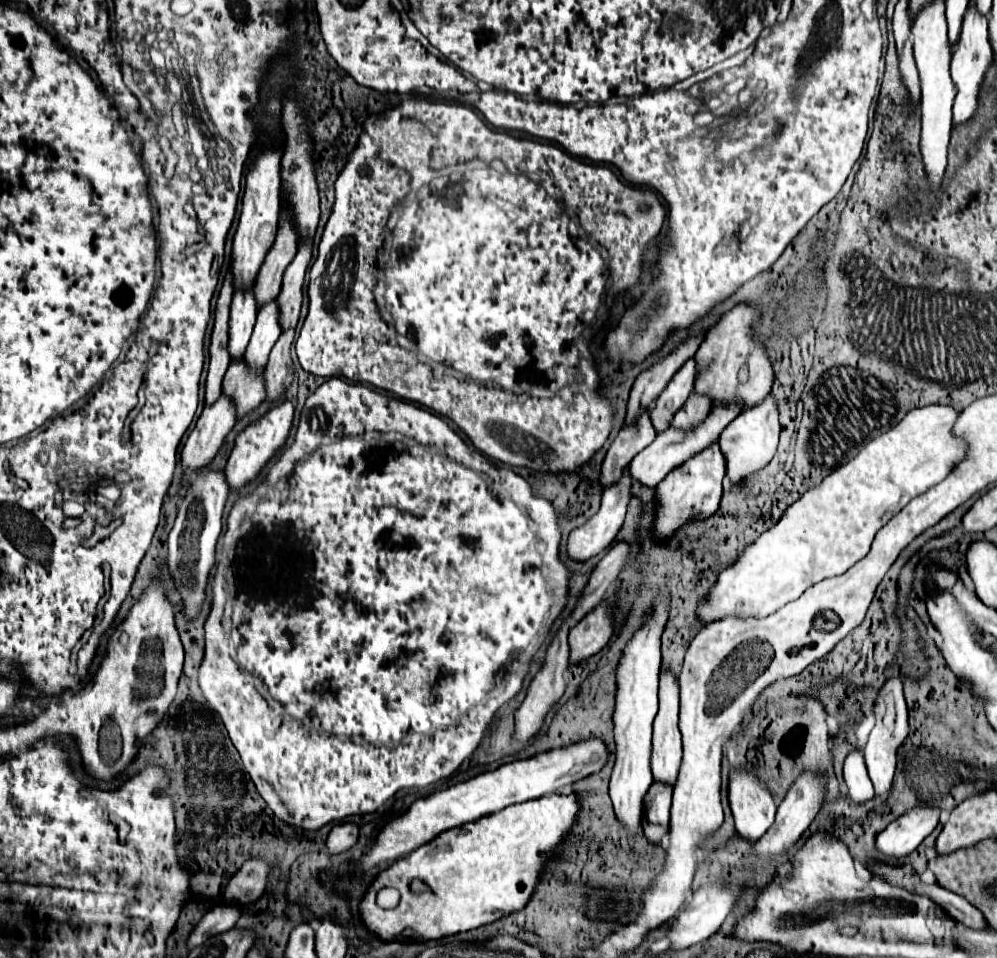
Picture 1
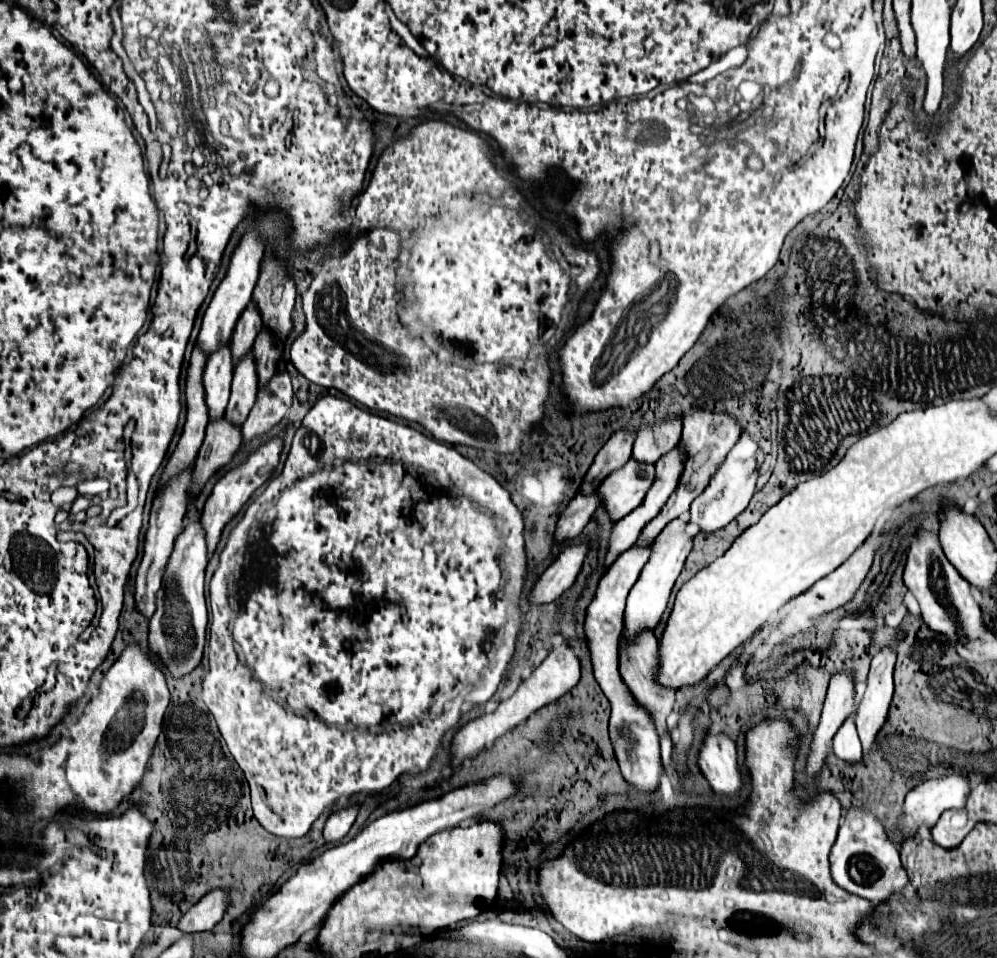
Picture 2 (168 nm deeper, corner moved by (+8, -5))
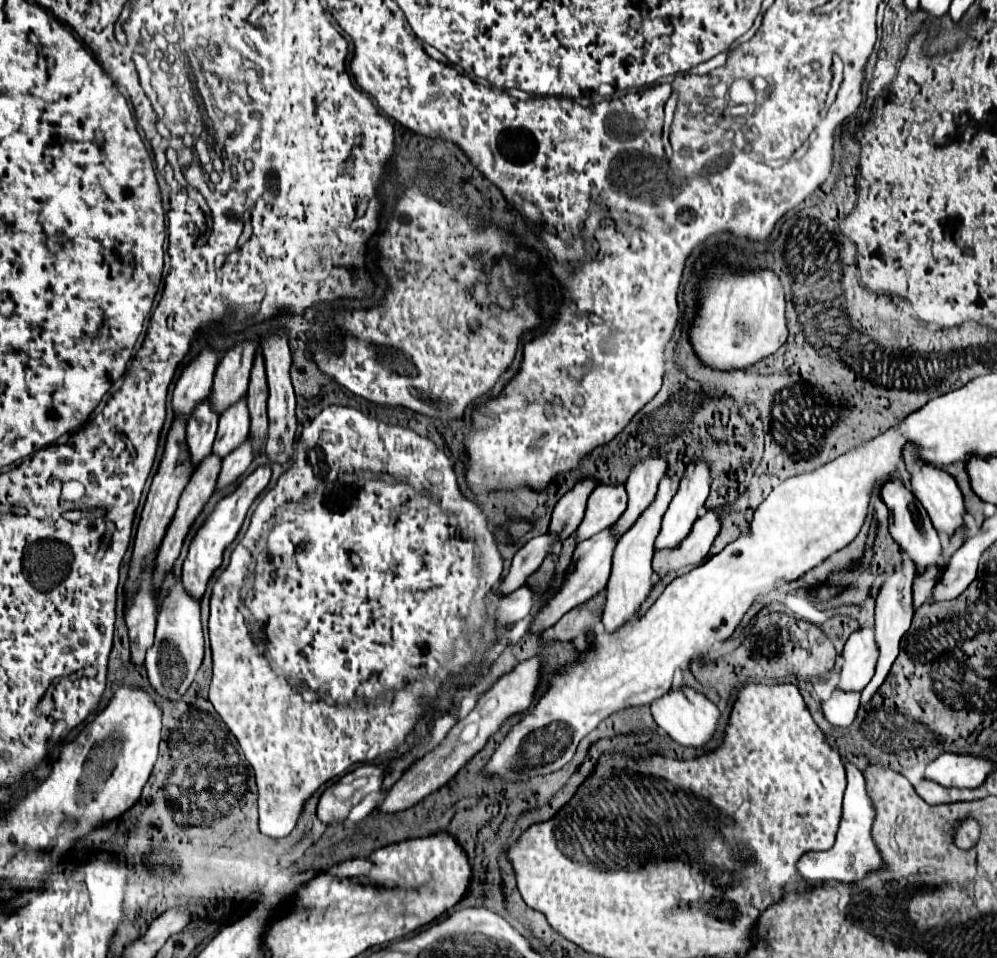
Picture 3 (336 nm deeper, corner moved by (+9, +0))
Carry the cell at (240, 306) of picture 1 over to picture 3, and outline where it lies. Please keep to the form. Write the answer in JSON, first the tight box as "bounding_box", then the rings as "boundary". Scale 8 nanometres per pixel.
{"bounding_box":[186,399,218,469],"boundary":[[[206,399],[204,403],[200,403],[196,407],[196,411],[192,413],[192,419],[188,421],[188,427],[186,427],[192,469],[196,469],[198,463],[202,463],[212,453],[216,427],[218,427],[218,415],[212,411],[210,401]]]}

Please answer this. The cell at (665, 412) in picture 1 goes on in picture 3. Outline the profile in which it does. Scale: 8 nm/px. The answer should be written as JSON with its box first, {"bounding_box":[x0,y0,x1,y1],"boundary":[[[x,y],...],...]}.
{"bounding_box":[612,457,666,539],"boundary":[[[660,457],[644,459],[630,471],[630,477],[626,481],[628,509],[622,513],[618,523],[612,525],[612,535],[616,535],[616,539],[620,539],[624,531],[628,531],[632,523],[636,523],[636,519],[644,513],[644,507],[652,503],[652,499],[656,497],[656,487],[664,477],[664,471],[666,461]]]}

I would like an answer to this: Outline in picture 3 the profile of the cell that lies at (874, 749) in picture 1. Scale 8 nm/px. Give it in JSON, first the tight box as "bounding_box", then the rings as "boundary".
{"bounding_box":[862,557,916,703],"boundary":[[[904,557],[900,571],[896,571],[878,591],[876,597],[876,609],[874,609],[874,619],[876,619],[876,643],[878,643],[878,651],[880,651],[880,659],[876,665],[876,673],[872,677],[872,681],[866,685],[866,689],[862,691],[862,703],[868,703],[872,699],[872,695],[878,691],[878,687],[884,683],[894,659],[898,657],[898,645],[902,635],[908,631],[910,621],[912,621],[912,581],[916,577],[916,565],[912,563],[910,557]]]}

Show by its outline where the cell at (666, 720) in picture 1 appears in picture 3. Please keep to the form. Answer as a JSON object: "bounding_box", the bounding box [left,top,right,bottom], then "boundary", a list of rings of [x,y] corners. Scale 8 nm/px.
{"bounding_box":[602,477,676,631],"boundary":[[[662,477],[660,487],[658,487],[658,495],[652,501],[652,505],[644,511],[644,515],[640,515],[640,519],[634,523],[632,531],[628,531],[616,545],[614,557],[612,557],[612,575],[608,579],[608,601],[604,607],[604,615],[602,615],[602,623],[606,631],[616,631],[620,625],[624,625],[628,621],[628,617],[632,617],[640,603],[648,597],[650,589],[652,589],[652,569],[650,569],[650,561],[652,561],[652,543],[660,531],[660,519],[664,515],[664,511],[668,509],[668,503],[672,501],[676,489],[670,481],[670,477]]]}

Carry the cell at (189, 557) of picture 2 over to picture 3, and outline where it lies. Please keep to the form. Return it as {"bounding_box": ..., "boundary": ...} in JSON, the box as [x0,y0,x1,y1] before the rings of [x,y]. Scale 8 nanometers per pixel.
{"bounding_box":[146,583,204,701],"boundary":[[[176,583],[162,603],[154,645],[146,653],[146,671],[152,689],[170,701],[178,701],[194,681],[204,657],[204,633],[200,623],[200,603],[192,599],[182,583]]]}

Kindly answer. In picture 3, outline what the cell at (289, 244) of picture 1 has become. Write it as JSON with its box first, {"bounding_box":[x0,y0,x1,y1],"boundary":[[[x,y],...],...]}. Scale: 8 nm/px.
{"bounding_box":[210,341,256,415],"boundary":[[[246,341],[230,349],[220,359],[214,375],[212,395],[210,395],[210,405],[212,409],[218,411],[218,415],[246,395],[254,353],[256,353],[256,345],[252,341]]]}

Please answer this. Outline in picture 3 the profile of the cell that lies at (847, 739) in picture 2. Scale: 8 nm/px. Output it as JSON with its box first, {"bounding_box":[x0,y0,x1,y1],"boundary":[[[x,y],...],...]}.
{"bounding_box":[822,689,860,727],"boundary":[[[834,689],[830,699],[822,703],[824,715],[826,719],[834,725],[834,727],[848,727],[852,725],[856,711],[860,705],[860,691],[838,691]]]}

